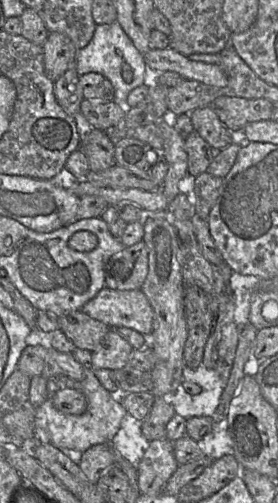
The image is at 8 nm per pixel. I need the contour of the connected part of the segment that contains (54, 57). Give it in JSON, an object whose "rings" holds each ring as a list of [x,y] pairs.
{"rings":[[[57,32],[49,33],[43,44],[46,76],[55,83],[73,65],[77,51],[67,36]]]}

